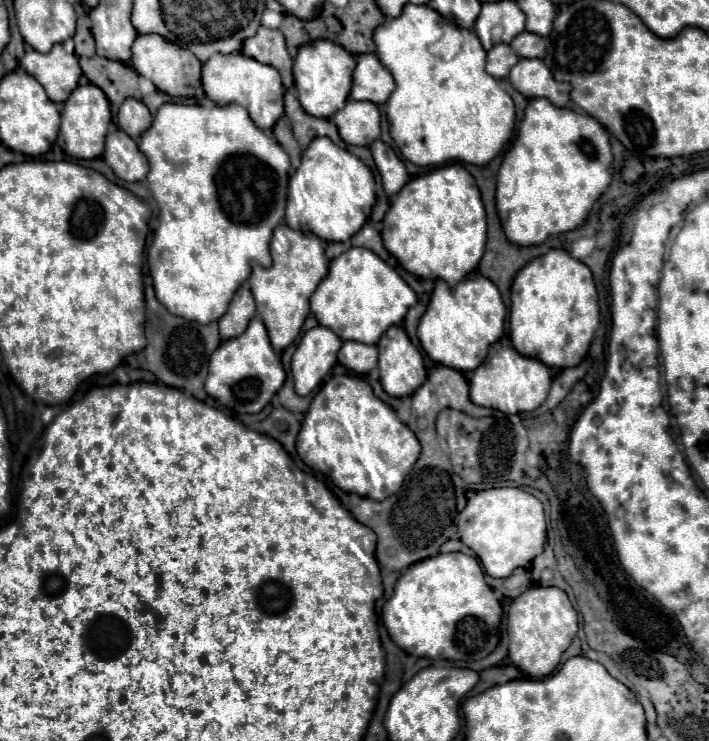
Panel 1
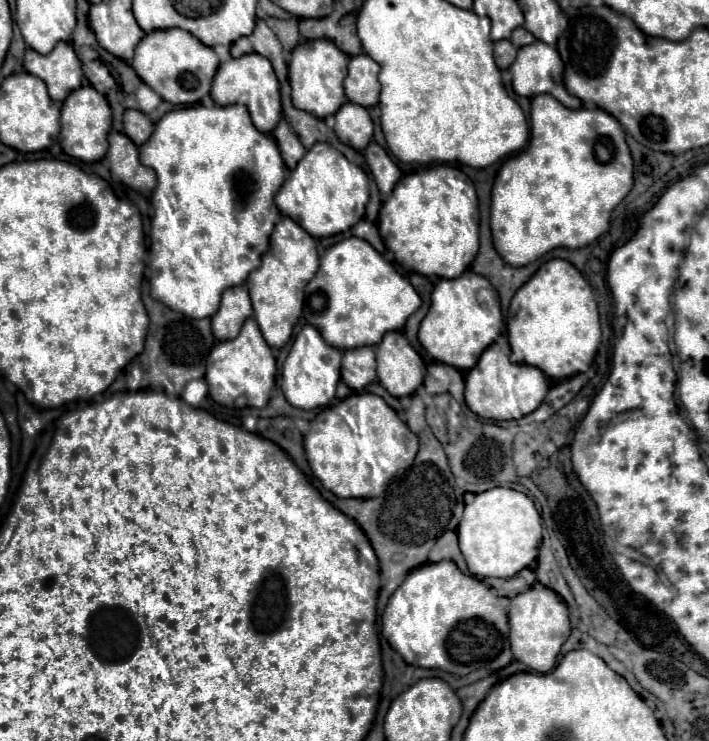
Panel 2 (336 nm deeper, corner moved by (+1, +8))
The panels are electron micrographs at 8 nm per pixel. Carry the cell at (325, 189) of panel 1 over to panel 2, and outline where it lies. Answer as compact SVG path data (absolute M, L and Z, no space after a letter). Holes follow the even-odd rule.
M314 144L306 156L298 162L296 170L286 178L274 204L284 216L290 216L298 222L310 236L324 238L350 230L356 222L364 218L364 208L368 202L368 176L366 172L348 162L336 148L330 144Z

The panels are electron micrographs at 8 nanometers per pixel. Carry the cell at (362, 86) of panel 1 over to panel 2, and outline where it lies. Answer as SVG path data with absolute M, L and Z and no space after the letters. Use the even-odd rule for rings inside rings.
M368 54L352 56L348 64L348 76L344 80L348 100L354 104L362 104L364 108L376 106L380 96L378 72L380 64L374 62Z

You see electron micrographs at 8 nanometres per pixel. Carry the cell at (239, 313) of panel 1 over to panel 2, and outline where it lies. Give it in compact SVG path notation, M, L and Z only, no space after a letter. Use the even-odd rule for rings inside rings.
M245 282L222 294L220 310L212 316L212 332L218 340L232 340L238 336L246 318L254 318L254 308Z

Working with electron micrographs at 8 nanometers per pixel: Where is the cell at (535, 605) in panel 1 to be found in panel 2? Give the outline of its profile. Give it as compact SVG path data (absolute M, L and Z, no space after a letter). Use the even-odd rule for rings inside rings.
M536 582L530 590L510 600L508 619L508 640L514 658L532 670L550 672L556 666L562 644L570 636L570 618L564 600L554 590Z

